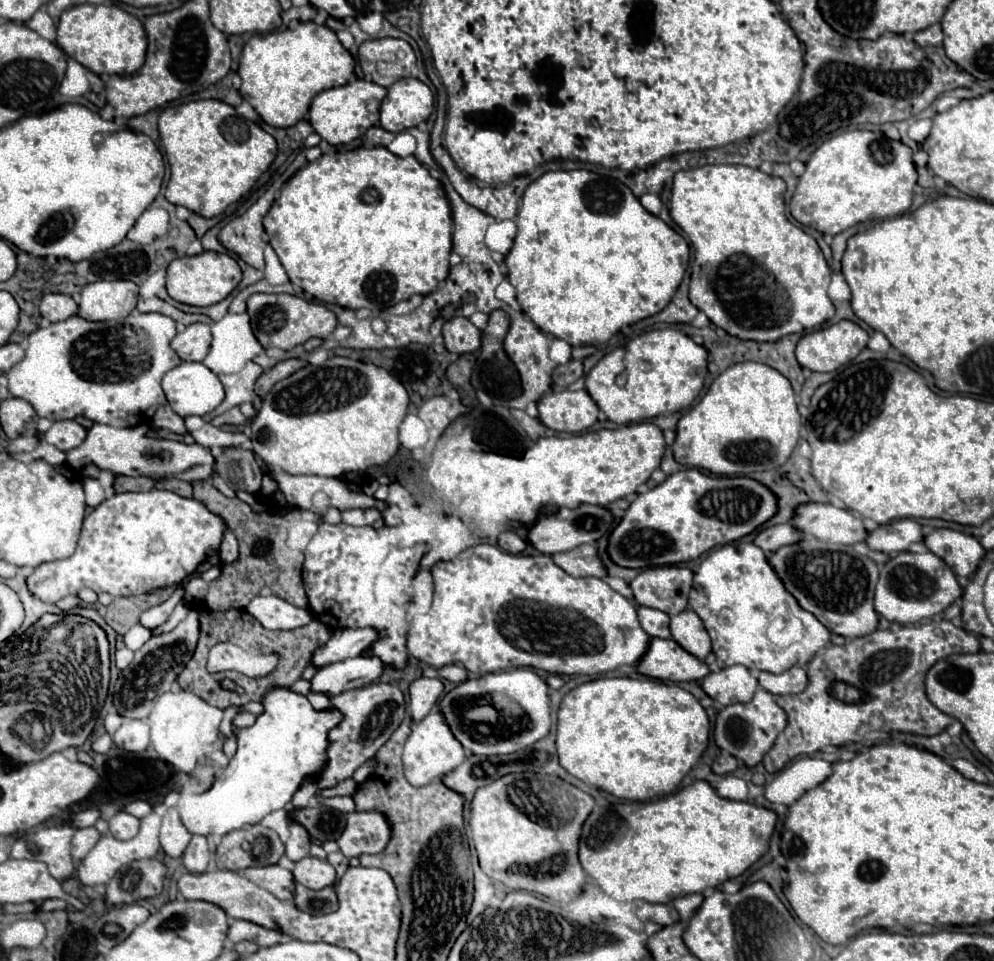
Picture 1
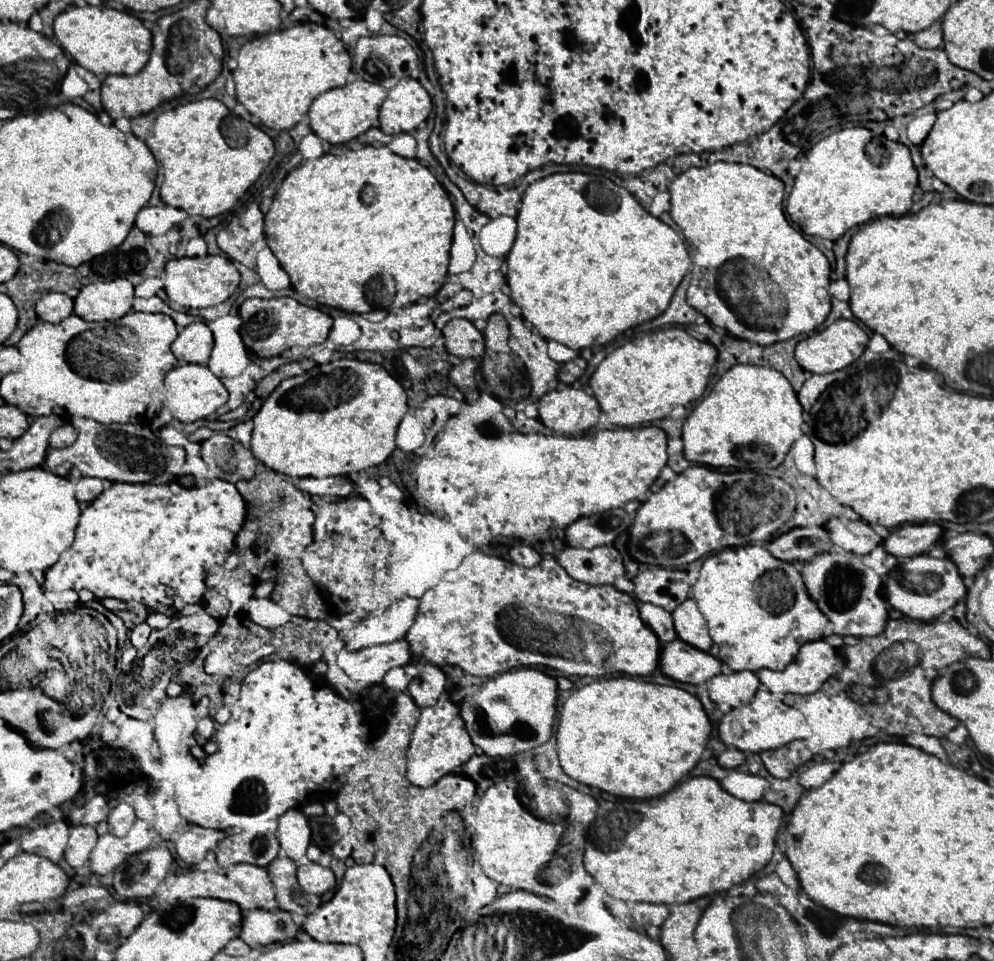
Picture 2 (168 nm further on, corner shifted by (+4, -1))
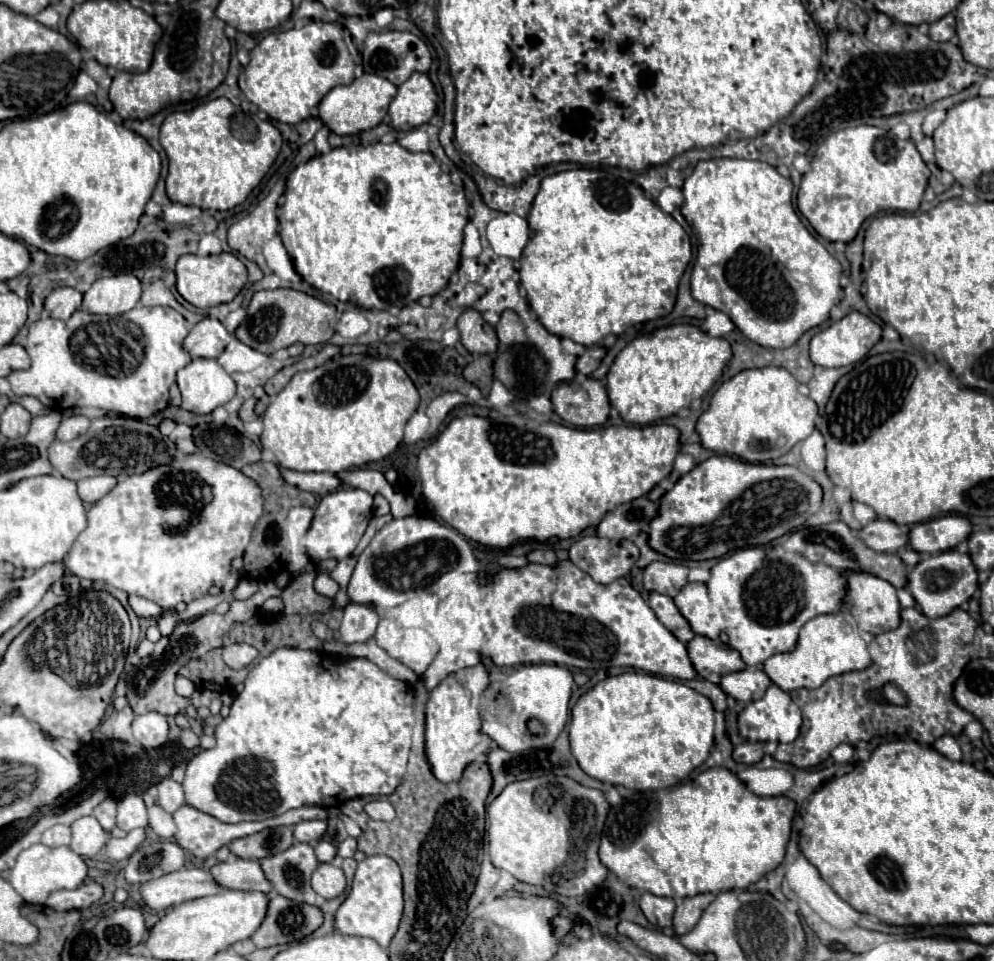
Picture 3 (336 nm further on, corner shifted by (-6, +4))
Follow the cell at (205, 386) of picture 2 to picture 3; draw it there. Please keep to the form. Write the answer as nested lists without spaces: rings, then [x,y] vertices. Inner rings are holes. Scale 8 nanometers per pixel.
[[[194,359],[178,371],[182,407],[196,415],[212,413],[236,395],[236,383],[216,359]]]

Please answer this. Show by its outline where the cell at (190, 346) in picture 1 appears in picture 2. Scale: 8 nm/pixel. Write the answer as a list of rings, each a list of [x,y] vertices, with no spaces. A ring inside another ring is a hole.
[[[196,320],[190,326],[182,328],[178,338],[172,344],[172,352],[178,360],[194,362],[194,364],[206,364],[212,352],[212,332],[206,326],[206,322]]]

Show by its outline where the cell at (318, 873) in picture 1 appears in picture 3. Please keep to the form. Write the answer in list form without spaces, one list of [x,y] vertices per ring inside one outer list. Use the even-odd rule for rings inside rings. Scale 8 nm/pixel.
[[[320,863],[312,875],[312,887],[324,899],[334,899],[346,889],[344,871],[340,867],[334,867],[332,863]]]

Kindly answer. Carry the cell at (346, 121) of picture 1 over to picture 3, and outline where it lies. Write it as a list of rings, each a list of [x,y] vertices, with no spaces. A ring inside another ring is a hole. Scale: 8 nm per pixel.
[[[364,73],[360,79],[354,79],[350,85],[334,87],[328,91],[328,95],[322,99],[318,105],[318,113],[322,123],[336,135],[354,135],[366,129],[374,129],[376,125],[382,123],[386,117],[390,99],[396,95],[396,85],[392,85],[388,79],[374,75],[374,73]]]

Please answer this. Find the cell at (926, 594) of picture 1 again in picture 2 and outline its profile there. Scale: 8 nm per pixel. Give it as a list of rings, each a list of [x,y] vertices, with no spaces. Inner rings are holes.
[[[918,554],[902,558],[896,568],[890,570],[886,582],[882,584],[882,594],[890,608],[902,612],[910,620],[930,620],[952,608],[964,594],[962,576],[956,574],[956,564],[950,558],[932,558],[928,554]]]

